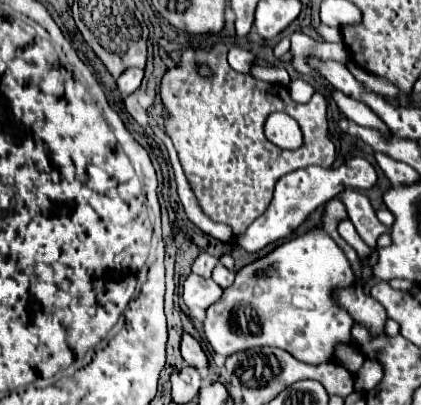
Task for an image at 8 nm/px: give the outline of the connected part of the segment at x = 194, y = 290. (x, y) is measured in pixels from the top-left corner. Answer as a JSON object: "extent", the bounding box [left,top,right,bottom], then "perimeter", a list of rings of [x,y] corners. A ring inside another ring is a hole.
{"extent":[184,275,222,309],"perimeter":[[[188,275],[184,281],[184,303],[188,309],[208,309],[222,295],[222,289],[212,281],[198,275]]]}

